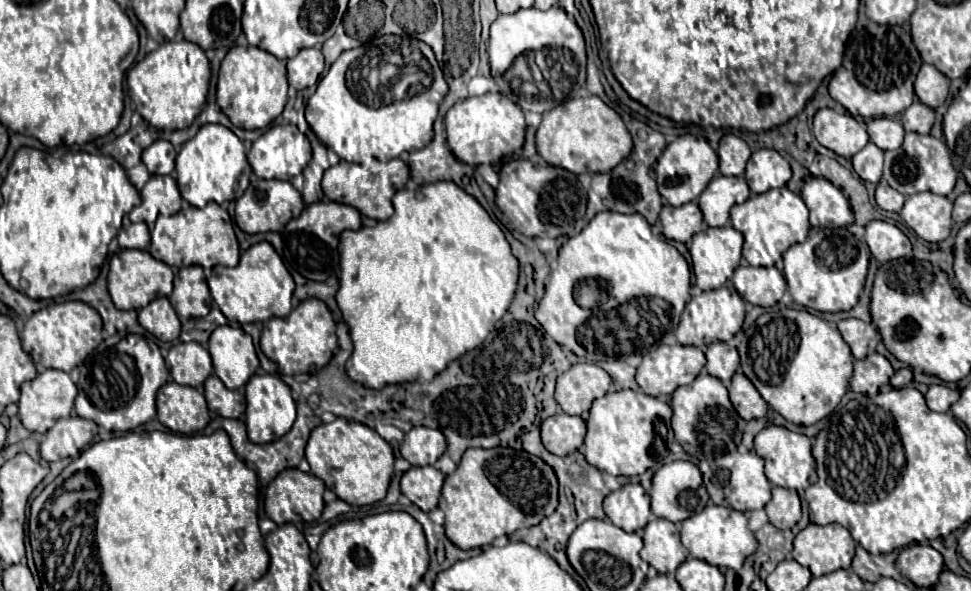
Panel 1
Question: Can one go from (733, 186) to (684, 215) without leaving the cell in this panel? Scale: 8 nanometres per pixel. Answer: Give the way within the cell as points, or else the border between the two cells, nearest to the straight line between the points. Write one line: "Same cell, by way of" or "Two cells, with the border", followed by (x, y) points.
Two cells, with the border (696, 201), (697, 204), (700, 206), (700, 209), (702, 210), (703, 220), (705, 221), (706, 225)

